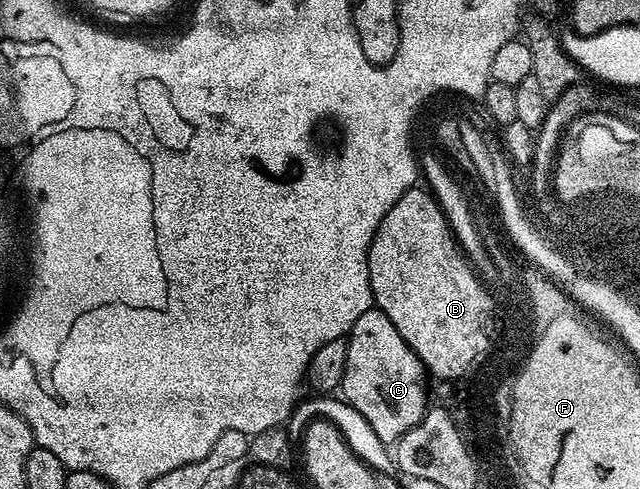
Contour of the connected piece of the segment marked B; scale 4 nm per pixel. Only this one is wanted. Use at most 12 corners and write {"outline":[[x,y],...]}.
{"outline":[[430,189],[369,248],[371,297],[432,379],[485,344],[491,294]]}

